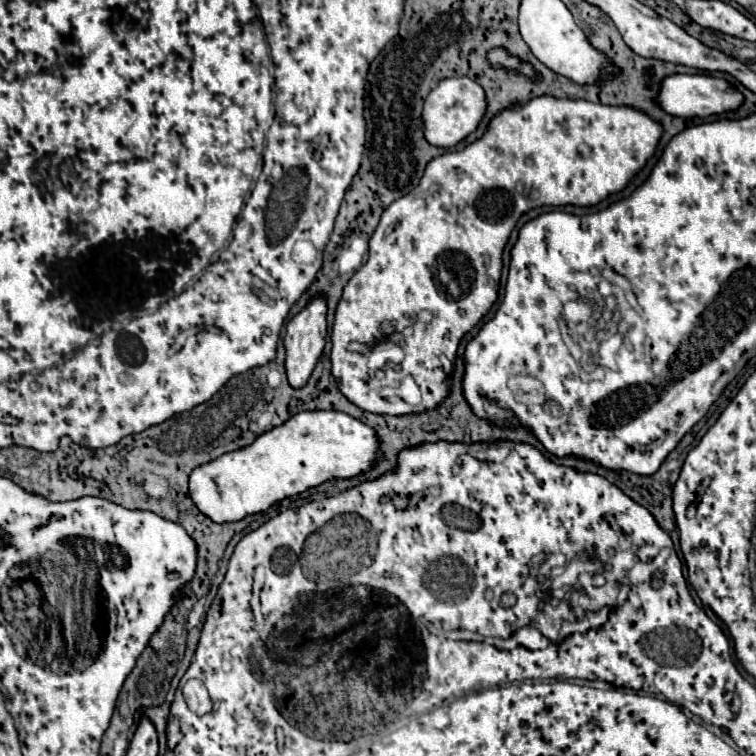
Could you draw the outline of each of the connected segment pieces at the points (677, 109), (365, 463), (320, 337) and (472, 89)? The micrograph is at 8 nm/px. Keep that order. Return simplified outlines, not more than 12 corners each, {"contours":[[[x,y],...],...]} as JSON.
{"contours":[[[667,75],[655,103],[675,117],[709,117],[741,93],[709,75]],[[303,411],[189,475],[215,523],[377,465],[375,429]],[[315,295],[287,323],[291,387],[307,383],[327,337],[327,297]],[[447,77],[427,95],[425,139],[449,149],[477,129],[485,91]]]}

